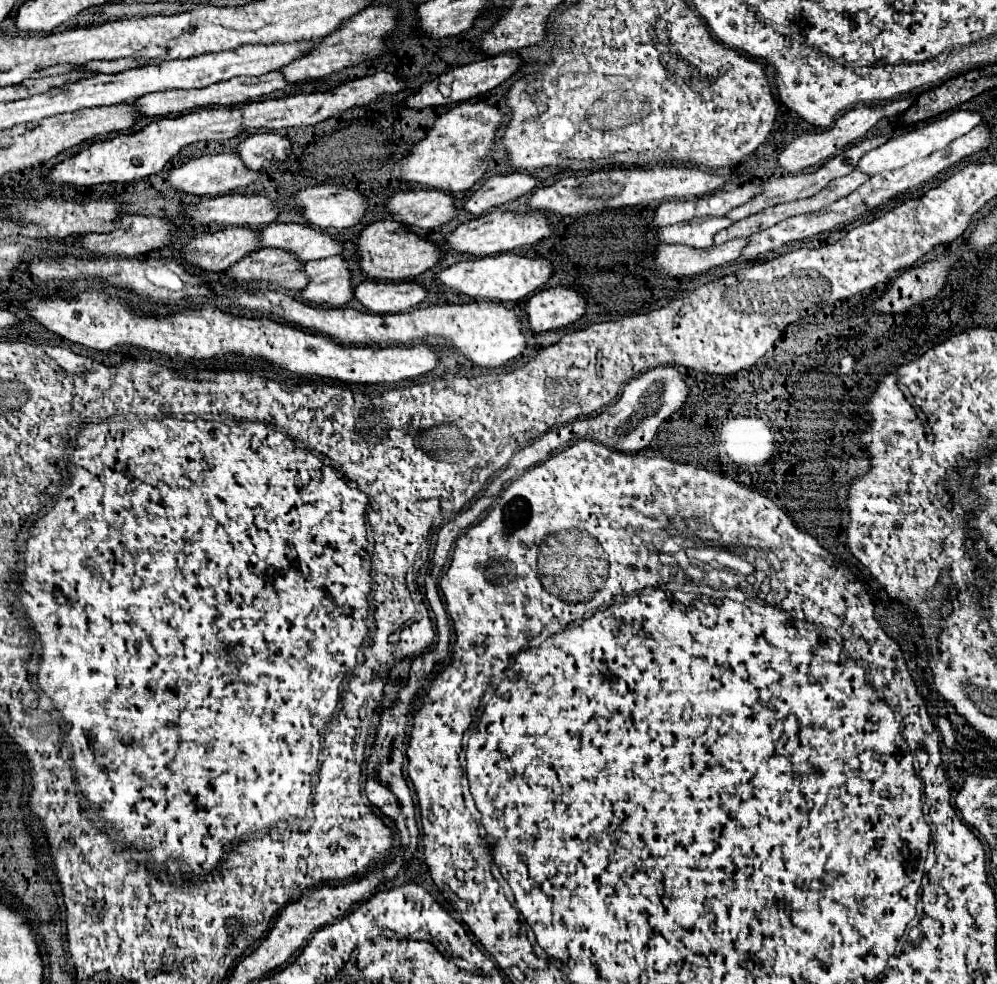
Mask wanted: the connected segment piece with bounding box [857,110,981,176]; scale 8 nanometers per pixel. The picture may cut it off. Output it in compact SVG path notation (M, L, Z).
M957 110L957 112L953 112L953 114L947 114L947 116L943 116L943 118L937 118L937 120L931 122L931 124L925 124L925 126L921 126L921 128L915 128L915 130L911 130L911 132L905 132L905 134L901 134L901 136L897 136L897 138L887 140L883 146L879 146L879 148L867 152L867 154L859 160L857 170L861 170L863 174L869 174L869 176L881 174L881 172L885 172L885 170L897 170L897 168L901 168L901 166L905 166L905 164L909 164L909 162L913 162L913 160L925 158L925 156L933 154L935 150L945 148L949 142L953 142L953 140L957 140L959 136L971 132L979 122L981 122L981 114L969 112L969 110Z

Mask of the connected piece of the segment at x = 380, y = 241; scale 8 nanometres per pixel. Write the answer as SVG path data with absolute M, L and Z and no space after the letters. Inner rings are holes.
M383 220L365 226L357 234L355 248L359 256L359 270L369 280L411 280L417 274L433 268L441 258L441 252L431 242L415 236L395 220Z

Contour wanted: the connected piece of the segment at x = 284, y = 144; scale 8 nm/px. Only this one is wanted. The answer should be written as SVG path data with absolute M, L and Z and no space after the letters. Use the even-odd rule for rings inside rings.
M253 134L239 142L237 156L243 160L247 170L261 170L263 160L283 162L291 152L291 144L285 136L277 134Z

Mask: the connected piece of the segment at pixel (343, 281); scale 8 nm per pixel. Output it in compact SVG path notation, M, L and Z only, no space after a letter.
M343 256L311 260L303 264L309 284L299 290L299 296L315 306L343 306L353 298L349 268Z

